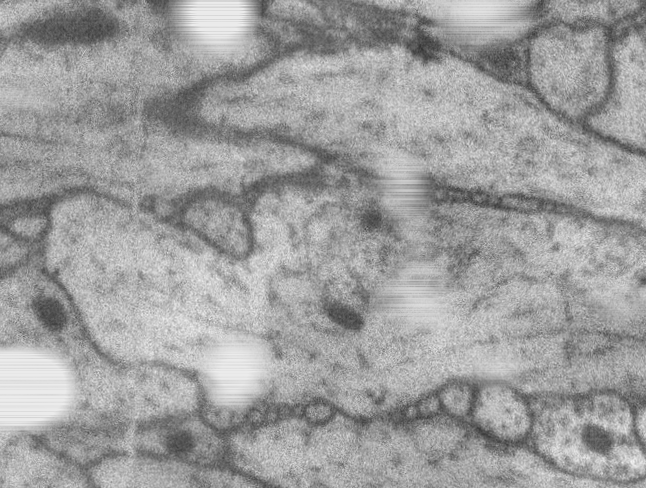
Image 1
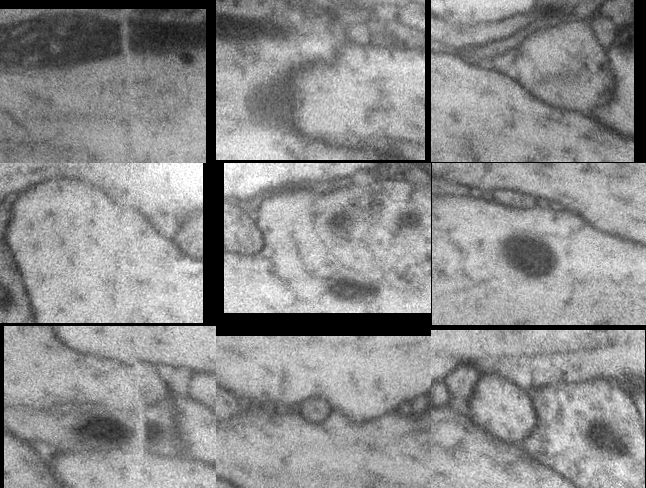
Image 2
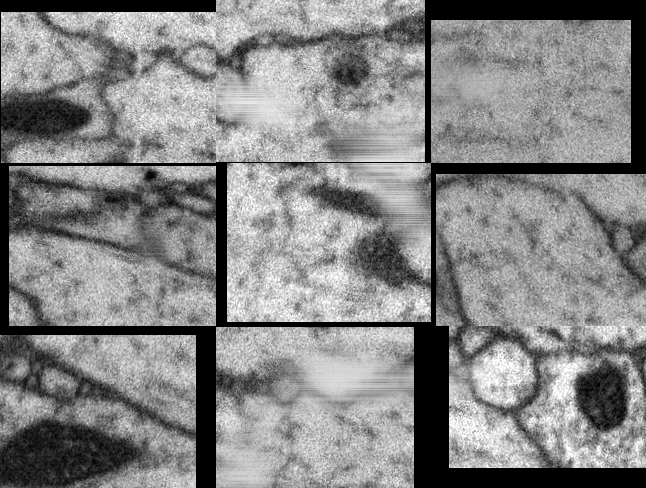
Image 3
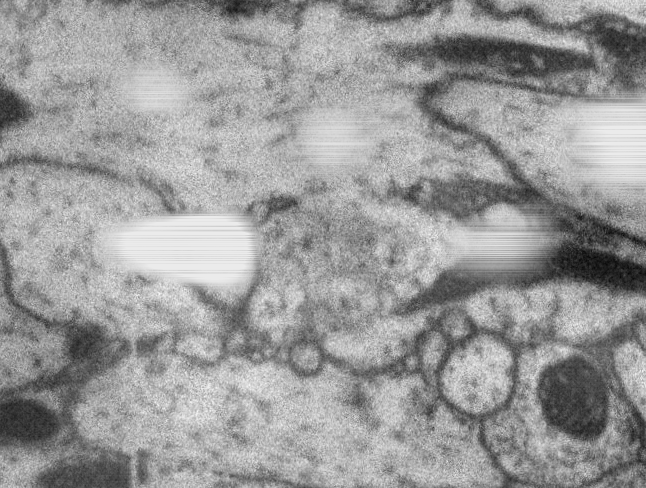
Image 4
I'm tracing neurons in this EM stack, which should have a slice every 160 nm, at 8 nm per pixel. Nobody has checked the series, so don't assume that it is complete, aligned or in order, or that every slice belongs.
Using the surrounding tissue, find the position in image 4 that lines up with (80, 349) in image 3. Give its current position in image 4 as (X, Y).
(522, 175)

